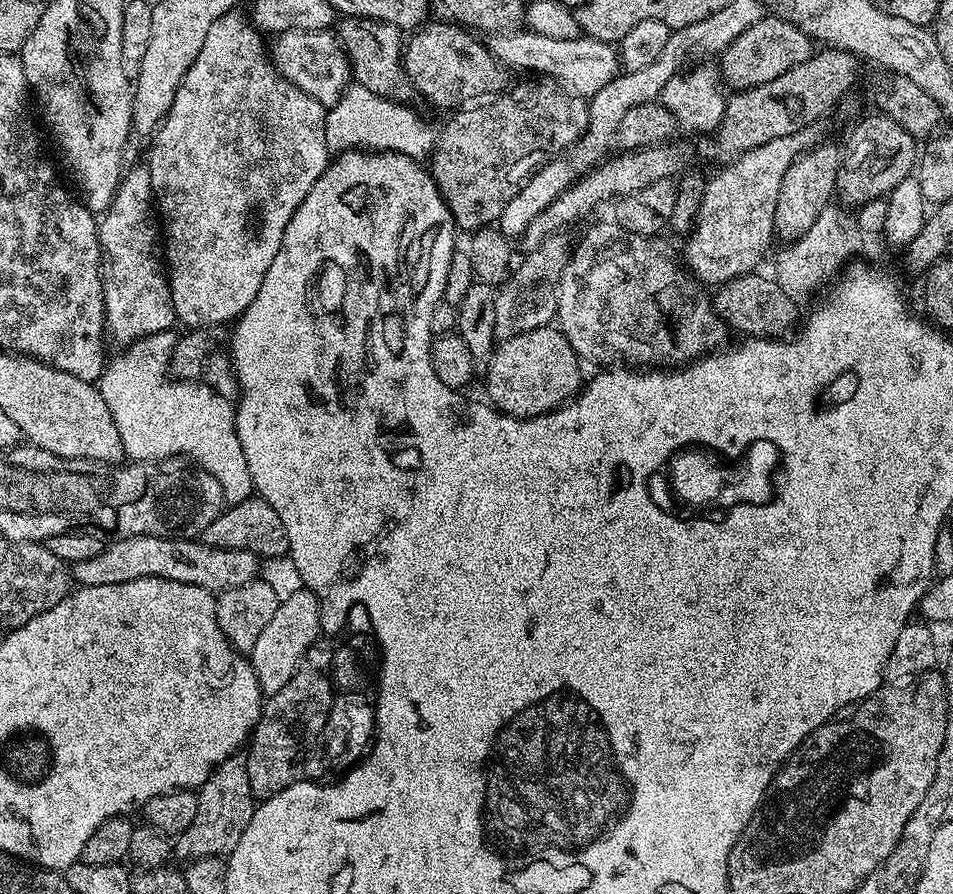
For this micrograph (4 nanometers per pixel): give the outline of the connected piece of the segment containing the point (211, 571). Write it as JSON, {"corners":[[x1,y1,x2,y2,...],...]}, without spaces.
{"corners":[[131,536,105,543,104,549,86,562,71,565,70,572,79,587,114,586,138,578,166,578,202,586,213,594,230,592,234,586,246,586,257,579,261,561,252,552,237,548,211,548,199,539,172,540,168,536]]}

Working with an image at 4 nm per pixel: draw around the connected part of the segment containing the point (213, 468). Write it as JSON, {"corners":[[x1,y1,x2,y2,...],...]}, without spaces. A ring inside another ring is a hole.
{"corners":[[168,329,133,340,122,354,105,365,97,383,118,427,124,453,139,463,182,455,216,478,228,504,247,500,254,489,246,456,238,442,235,407,202,382,167,377,178,343,174,333]]}

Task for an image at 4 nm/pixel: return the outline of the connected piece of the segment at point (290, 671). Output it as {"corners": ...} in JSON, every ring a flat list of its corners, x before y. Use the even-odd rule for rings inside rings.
{"corners":[[302,587,298,594,290,594,280,602,278,610,274,610,274,618,258,634,258,642,254,642,250,659,252,669,258,678,258,686,265,697,278,694,286,682,290,682,292,675,301,667,300,659,312,648,316,639,321,639,320,630,320,600,315,592,309,592]]}

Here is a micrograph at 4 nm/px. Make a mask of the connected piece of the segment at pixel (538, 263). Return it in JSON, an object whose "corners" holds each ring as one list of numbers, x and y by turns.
{"corners":[[565,233,548,236,536,248,531,249,520,265,499,287,494,302,495,332,497,339,508,339,520,333,547,327,556,317,557,294,560,275,572,254]]}

